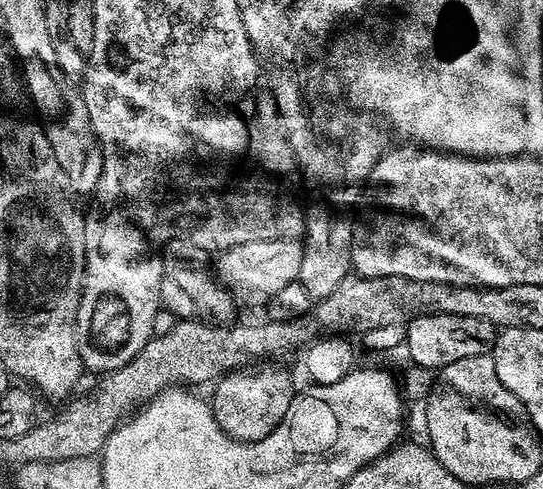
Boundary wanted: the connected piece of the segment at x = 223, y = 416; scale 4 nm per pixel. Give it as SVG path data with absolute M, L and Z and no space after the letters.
M274 364L235 370L217 379L213 387L212 409L220 428L228 432L228 436L241 442L264 440L264 436L271 434L284 420L296 391L292 386L289 369L281 370L278 366L270 365Z

